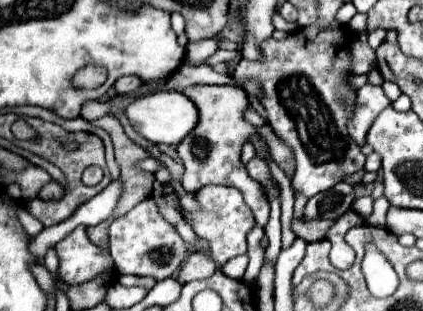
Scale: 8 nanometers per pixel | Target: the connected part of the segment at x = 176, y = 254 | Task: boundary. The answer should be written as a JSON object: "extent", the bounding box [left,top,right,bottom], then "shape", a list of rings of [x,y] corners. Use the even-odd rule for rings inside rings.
{"extent":[109,199,187,281],"shape":[[[147,199],[123,217],[113,219],[109,227],[109,251],[119,273],[149,275],[157,281],[171,277],[187,257],[187,245],[183,243],[175,227],[159,215],[153,199]]]}

